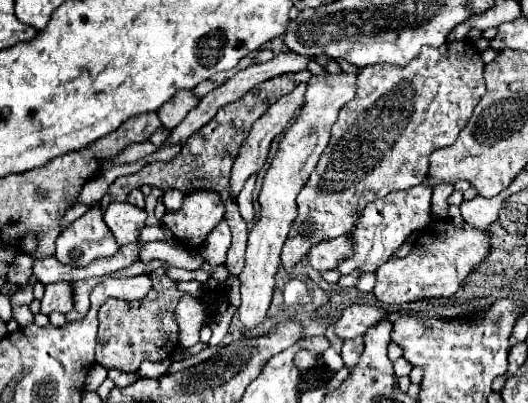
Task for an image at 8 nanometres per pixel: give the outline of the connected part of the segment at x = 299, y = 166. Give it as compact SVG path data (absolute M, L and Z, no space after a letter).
M340 71L338 75L324 73L312 75L308 79L308 87L304 93L304 105L292 125L286 129L278 151L264 175L262 191L258 195L260 201L260 217L248 233L248 247L246 247L246 261L244 269L238 275L240 291L242 291L242 305L238 309L240 321L246 327L256 327L264 321L266 311L272 301L274 291L274 275L280 267L280 251L288 237L288 229L296 219L296 197L300 189L306 185L310 173L314 171L320 153L330 141L330 127L336 123L338 111L356 95L356 73Z

